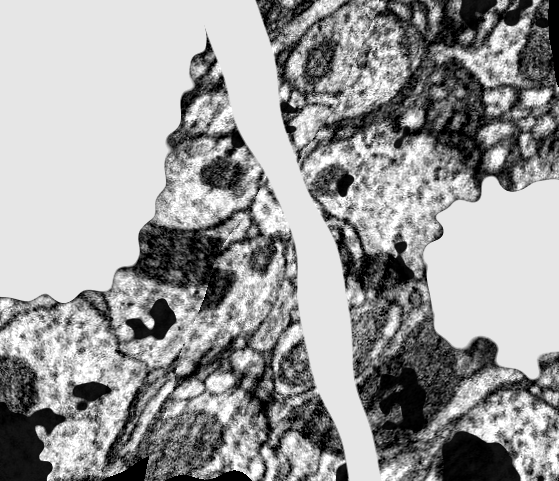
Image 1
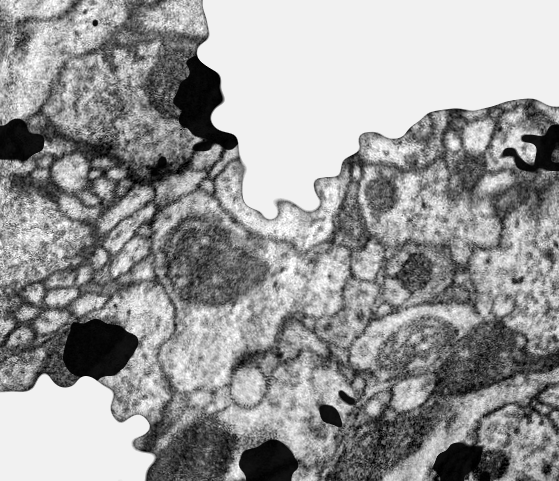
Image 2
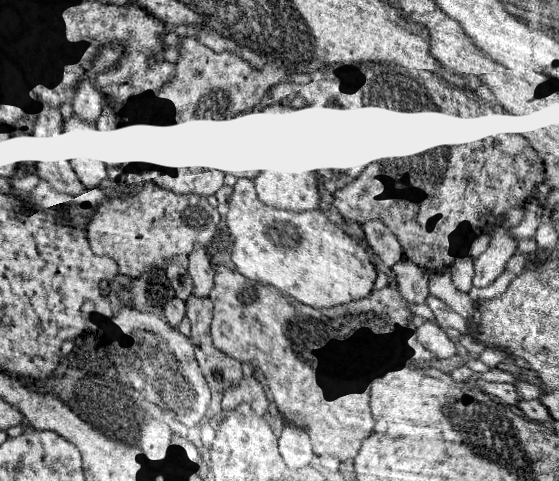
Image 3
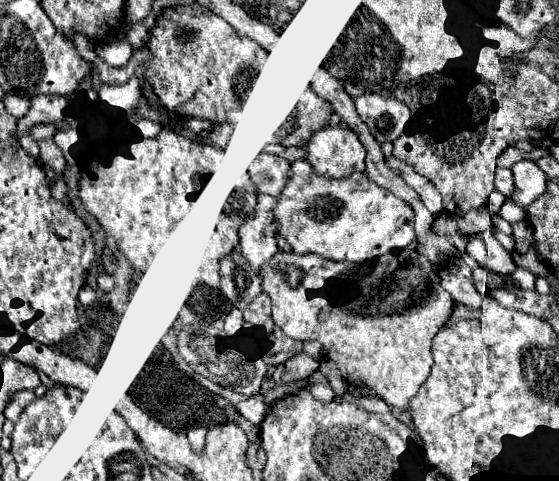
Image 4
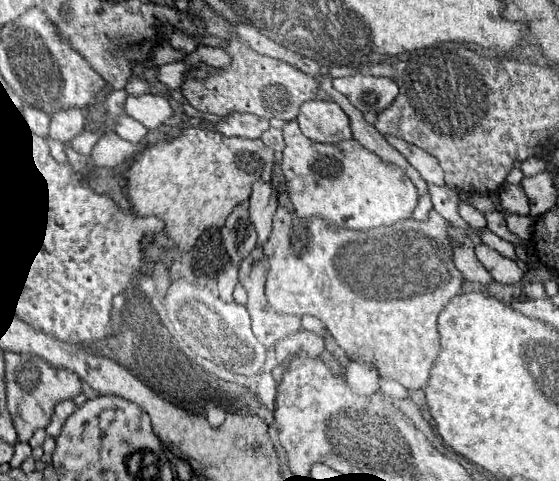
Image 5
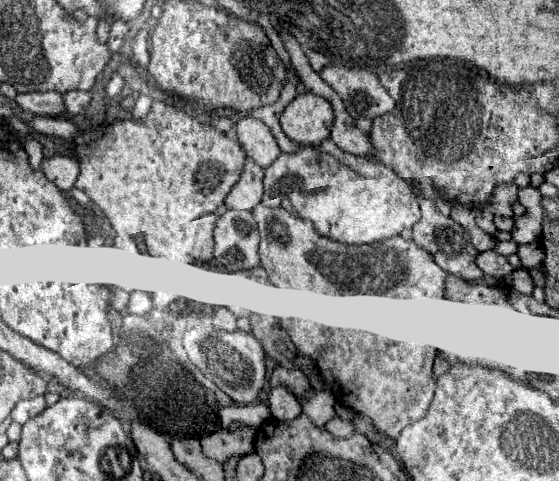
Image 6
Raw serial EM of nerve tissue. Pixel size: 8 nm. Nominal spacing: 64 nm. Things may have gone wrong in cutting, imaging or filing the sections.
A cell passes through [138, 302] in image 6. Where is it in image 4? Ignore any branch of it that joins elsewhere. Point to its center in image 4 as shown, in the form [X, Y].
[88, 296]

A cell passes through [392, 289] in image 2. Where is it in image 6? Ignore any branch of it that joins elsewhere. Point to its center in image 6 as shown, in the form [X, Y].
[223, 320]

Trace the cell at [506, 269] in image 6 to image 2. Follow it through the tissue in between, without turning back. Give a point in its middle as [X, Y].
[134, 250]

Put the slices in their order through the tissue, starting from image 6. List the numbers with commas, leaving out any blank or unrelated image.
6, 1, 4, 5, 3, 2

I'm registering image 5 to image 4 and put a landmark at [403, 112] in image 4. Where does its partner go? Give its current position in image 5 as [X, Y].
[388, 88]

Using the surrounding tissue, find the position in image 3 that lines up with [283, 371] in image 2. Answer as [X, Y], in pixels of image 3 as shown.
[265, 429]

